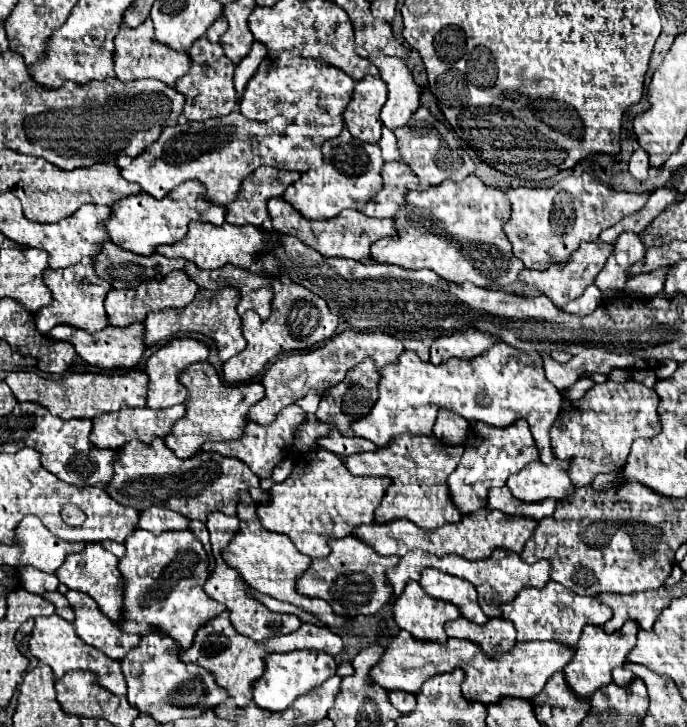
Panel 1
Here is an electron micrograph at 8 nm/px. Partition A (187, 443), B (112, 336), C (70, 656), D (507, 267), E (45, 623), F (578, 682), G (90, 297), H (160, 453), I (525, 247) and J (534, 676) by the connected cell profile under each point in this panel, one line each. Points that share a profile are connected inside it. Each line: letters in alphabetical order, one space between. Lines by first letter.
A
B
C E
D
F
G
H
I
J

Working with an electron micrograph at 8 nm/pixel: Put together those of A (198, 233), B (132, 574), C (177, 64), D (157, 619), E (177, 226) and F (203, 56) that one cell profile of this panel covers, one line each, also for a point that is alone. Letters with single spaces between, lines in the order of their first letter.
A
B D
C
E
F

